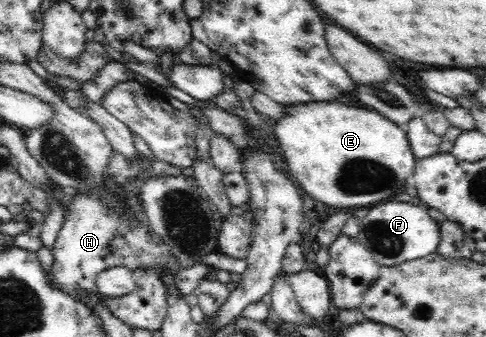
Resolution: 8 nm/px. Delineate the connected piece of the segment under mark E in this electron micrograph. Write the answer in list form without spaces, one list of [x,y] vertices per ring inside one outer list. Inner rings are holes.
[[[343,100],[285,104],[283,109],[285,114],[275,119],[272,129],[279,154],[283,157],[288,173],[317,202],[335,208],[370,208],[390,201],[390,198],[404,192],[408,183],[411,183],[416,159],[409,149],[405,131],[381,113]]]

